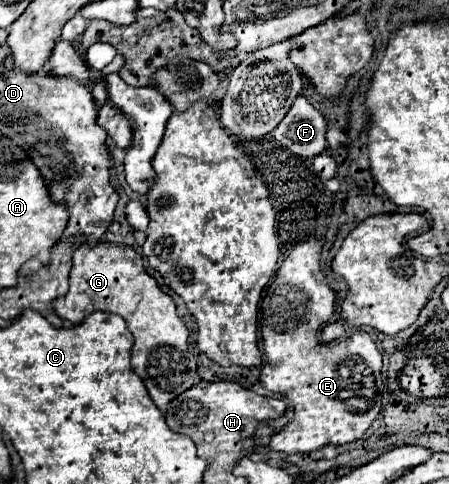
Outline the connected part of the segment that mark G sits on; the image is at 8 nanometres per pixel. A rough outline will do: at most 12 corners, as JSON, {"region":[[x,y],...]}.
{"region":[[74,250],[56,314],[120,314],[154,404],[196,384],[188,328],[136,250]]}

